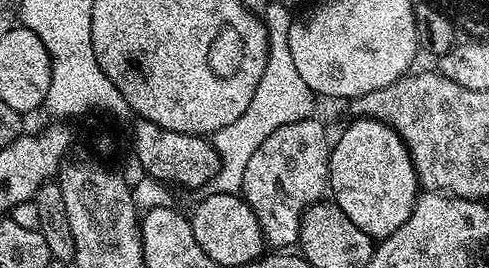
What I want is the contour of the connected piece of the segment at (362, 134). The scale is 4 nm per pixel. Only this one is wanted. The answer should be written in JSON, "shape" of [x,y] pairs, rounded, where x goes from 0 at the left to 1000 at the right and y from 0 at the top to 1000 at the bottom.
{"shape":[[[746,437],[722,451],[726,459],[701,481],[693,519],[681,522],[671,698],[681,754],[691,761],[712,825],[720,825],[728,854],[753,869],[759,892],[779,899],[834,825],[847,746],[859,724],[855,653],[830,530],[791,459]]]}

